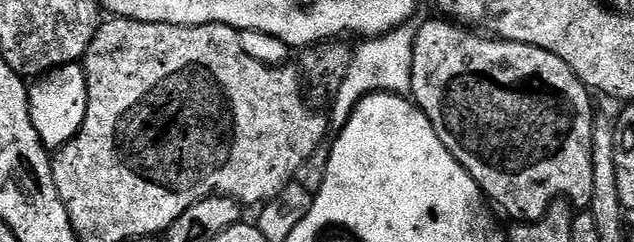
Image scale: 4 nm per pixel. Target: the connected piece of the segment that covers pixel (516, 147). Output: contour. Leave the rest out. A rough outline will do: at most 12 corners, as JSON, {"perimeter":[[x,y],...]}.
{"perimeter":[[416,29],[410,97],[513,222],[591,206],[589,89],[542,47]]}

